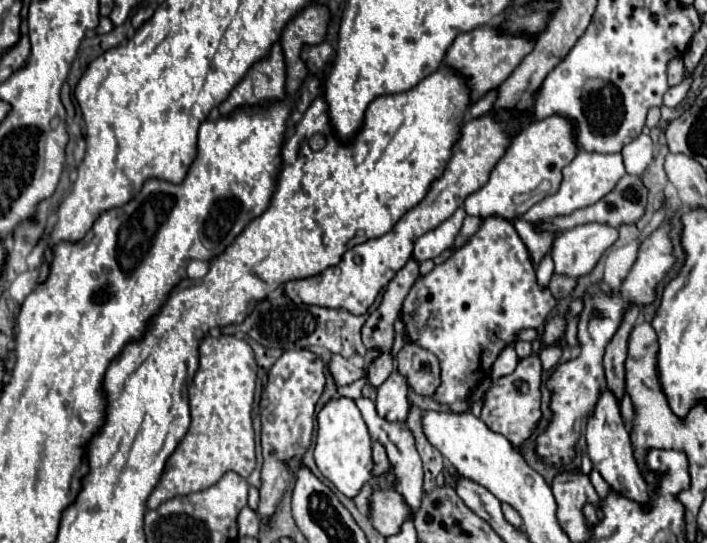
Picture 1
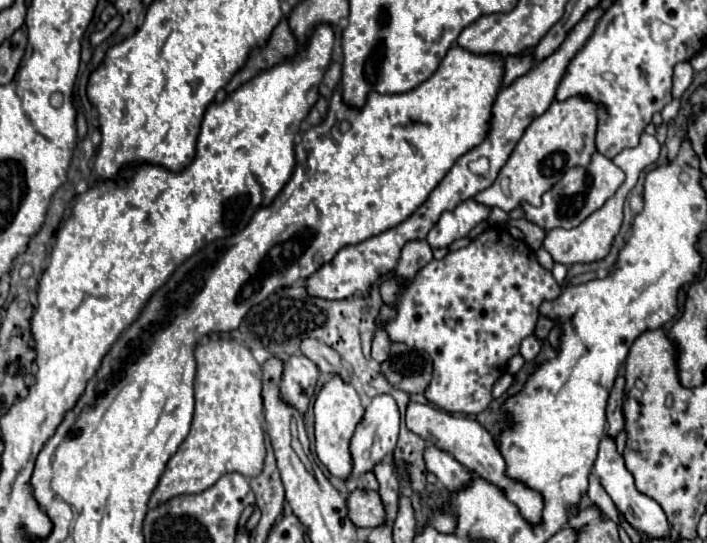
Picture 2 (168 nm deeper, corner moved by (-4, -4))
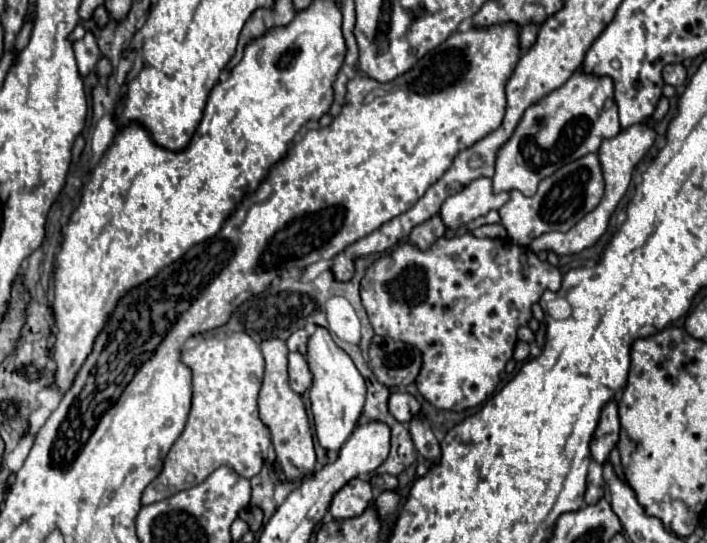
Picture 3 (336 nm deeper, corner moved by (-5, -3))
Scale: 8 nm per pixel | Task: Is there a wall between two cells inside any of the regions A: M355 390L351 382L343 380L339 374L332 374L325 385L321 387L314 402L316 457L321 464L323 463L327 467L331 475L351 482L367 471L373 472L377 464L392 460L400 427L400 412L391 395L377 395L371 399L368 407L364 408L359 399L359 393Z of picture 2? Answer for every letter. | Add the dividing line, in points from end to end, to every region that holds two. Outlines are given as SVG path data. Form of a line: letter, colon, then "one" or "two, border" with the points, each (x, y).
A: two, border (365, 408), (348, 442), (348, 452), (352, 463), (349, 480)

